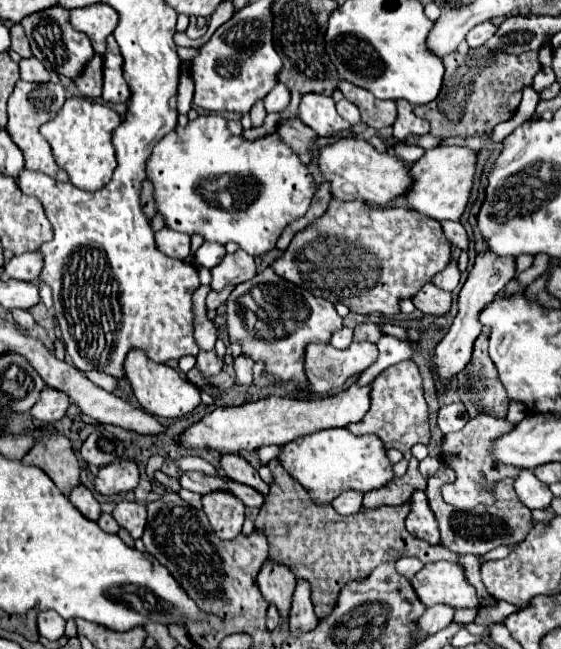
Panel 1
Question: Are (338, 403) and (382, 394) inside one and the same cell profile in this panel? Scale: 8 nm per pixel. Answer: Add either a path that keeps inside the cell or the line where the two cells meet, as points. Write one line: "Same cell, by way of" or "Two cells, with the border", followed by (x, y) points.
Two cells, with the border (347, 427), (360, 422), (369, 411), (371, 407), (371, 383)

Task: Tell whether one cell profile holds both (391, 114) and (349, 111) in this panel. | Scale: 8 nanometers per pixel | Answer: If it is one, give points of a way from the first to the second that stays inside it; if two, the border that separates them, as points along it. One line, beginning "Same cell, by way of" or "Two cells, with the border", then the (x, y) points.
Two cells, with the border (345, 98), (349, 100), (349, 102), (355, 104), (355, 106), (357, 106), (357, 108), (360, 110), (362, 122)

